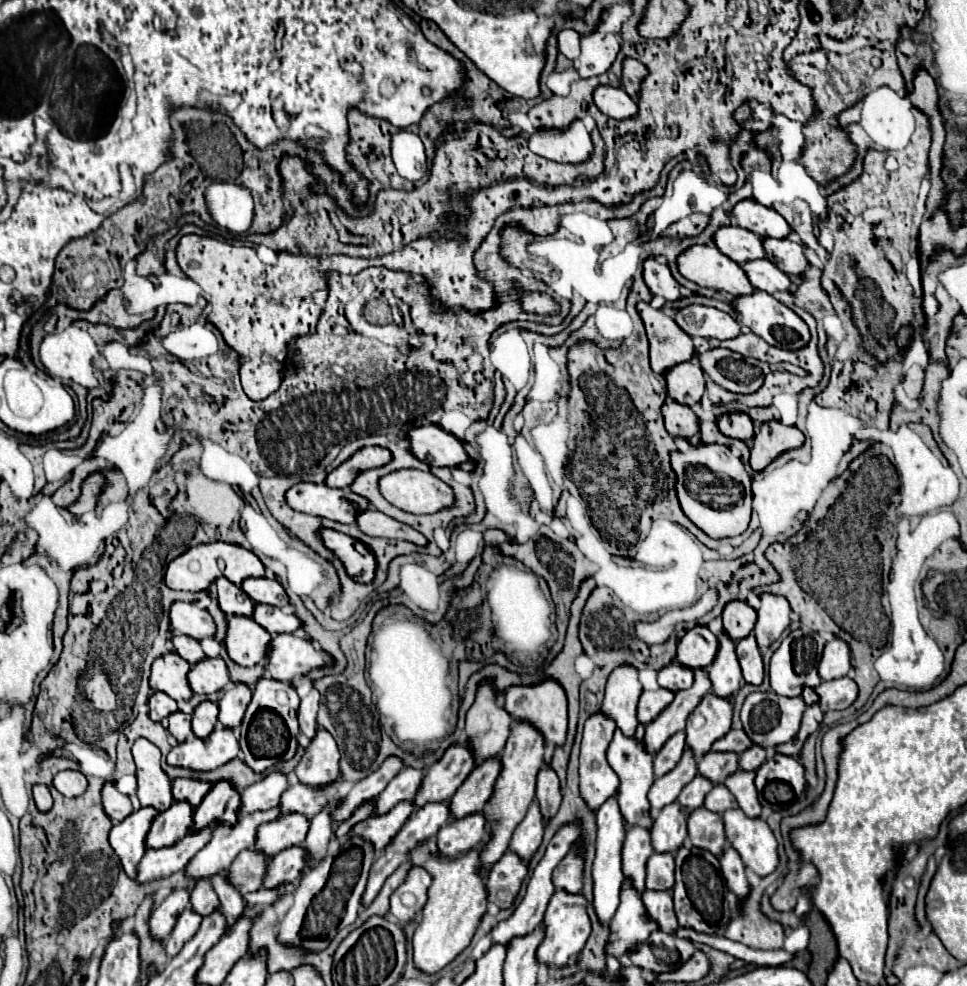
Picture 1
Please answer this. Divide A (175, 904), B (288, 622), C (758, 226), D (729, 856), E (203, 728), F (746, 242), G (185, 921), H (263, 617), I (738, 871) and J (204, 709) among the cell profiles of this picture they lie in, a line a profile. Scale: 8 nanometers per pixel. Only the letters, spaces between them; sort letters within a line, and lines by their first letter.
A
B H
C
D I
E J
F
G

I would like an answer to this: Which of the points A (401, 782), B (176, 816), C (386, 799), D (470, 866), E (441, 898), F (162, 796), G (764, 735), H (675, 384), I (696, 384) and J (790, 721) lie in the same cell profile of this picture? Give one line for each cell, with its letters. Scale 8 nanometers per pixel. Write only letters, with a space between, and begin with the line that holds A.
A C
B
D E
F
G J
H I

